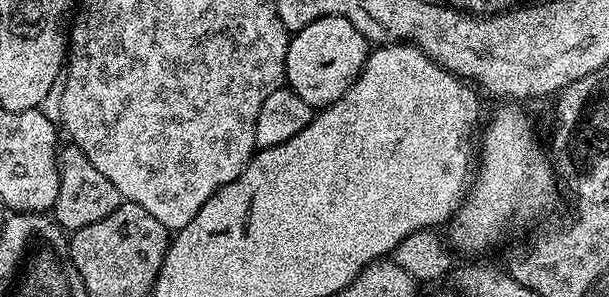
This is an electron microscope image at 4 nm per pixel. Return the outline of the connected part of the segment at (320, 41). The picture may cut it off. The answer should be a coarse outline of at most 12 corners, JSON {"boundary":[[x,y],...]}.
{"boundary":[[328,16],[292,33],[285,84],[320,110],[357,81],[369,41]]}

